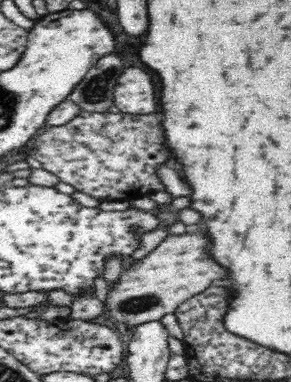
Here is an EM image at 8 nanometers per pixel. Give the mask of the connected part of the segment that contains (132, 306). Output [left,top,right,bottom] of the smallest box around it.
[104,229,226,326]

